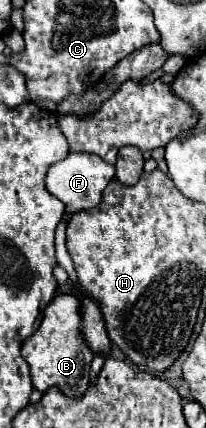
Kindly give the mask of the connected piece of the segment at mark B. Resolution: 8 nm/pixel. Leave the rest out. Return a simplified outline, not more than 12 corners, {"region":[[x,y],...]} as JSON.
{"region":[[56,293],[22,345],[32,385],[80,399],[92,351],[80,303]]}

